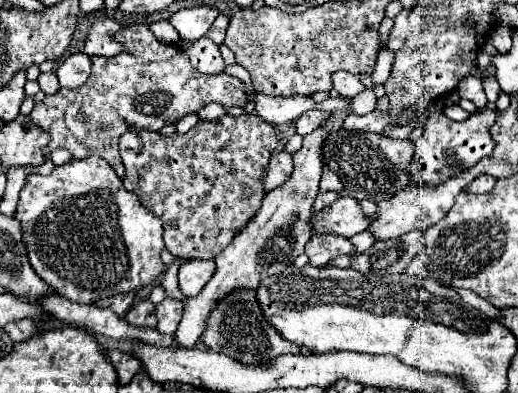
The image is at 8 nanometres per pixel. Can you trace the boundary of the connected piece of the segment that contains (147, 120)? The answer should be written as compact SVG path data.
M127 26L115 34L115 40L123 44L123 50L113 58L93 56L93 68L87 82L75 90L59 90L55 96L45 96L41 104L35 104L31 110L31 122L37 124L41 130L49 134L49 144L45 154L51 154L57 148L65 148L71 152L73 158L87 158L87 156L101 156L109 162L109 166L117 172L119 178L125 176L123 162L119 158L117 142L121 134L129 130L161 130L165 124L175 124L187 114L197 114L209 102L217 102L225 108L231 106L245 106L245 90L239 78L229 76L225 72L219 74L201 74L197 72L189 56L171 44L159 42L147 26Z

